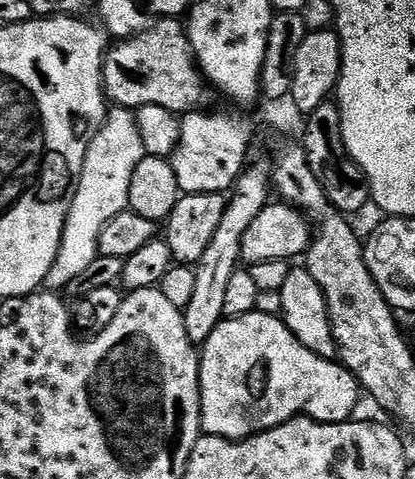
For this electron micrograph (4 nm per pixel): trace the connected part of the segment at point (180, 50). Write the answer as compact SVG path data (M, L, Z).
M160 18L142 33L115 41L107 49L102 60L102 89L114 106L160 104L168 112L185 116L201 107L208 83L194 60L185 25L178 18Z

